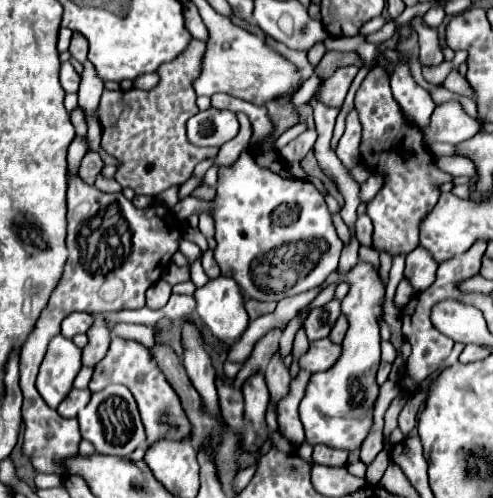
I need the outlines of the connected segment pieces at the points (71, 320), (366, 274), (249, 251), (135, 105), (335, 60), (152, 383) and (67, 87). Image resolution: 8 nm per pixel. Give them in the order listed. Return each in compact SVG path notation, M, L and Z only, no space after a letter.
M69 314L69 316L63 320L61 334L63 334L65 338L73 338L75 334L87 332L93 322L95 322L95 318L93 318L91 314Z
M359 262L355 270L347 272L347 276L331 274L327 284L333 282L349 282L351 290L343 298L343 314L349 318L349 330L343 340L343 354L335 366L331 366L325 372L317 372L311 376L311 382L307 386L305 398L299 404L299 416L305 428L307 442L311 446L325 444L339 450L359 450L363 440L373 428L373 408L375 400L379 396L379 384L375 382L377 370L379 370L379 324L377 316L381 314L381 302L385 296L385 288L381 284L381 278L377 270L371 264Z
M243 150L233 164L219 168L217 194L213 200L207 202L195 196L187 196L173 208L173 214L181 220L189 218L191 214L203 214L207 210L215 222L215 260L221 268L221 274L233 278L249 298L279 302L287 296L317 288L329 278L331 272L337 270L343 242L335 232L333 218L327 210L323 194L307 180L283 178L269 168L261 168L249 150Z
M191 40L191 46L187 46L187 50L179 54L175 62L159 66L157 74L161 76L161 82L151 92L137 88L127 92L103 92L99 104L99 120L103 126L101 146L107 154L115 156L121 162L115 180L123 188L129 186L137 194L155 198L163 190L187 182L199 162L219 154L215 148L191 146L185 136L185 122L199 112L195 104L197 94L193 90L193 82L201 74L205 50L205 42Z
M325 52L325 56L321 58L321 62L315 68L315 74L323 76L323 78L329 78L337 68L347 66L347 64L361 66L359 54L353 54L353 52Z
M121 336L111 338L111 346L109 346L107 356L95 366L89 390L99 392L99 390L107 388L109 384L123 384L133 392L137 406L139 406L139 412L141 412L141 418L143 418L143 426L147 430L147 446L151 442L157 442L163 436L189 438L189 422L183 414L181 402L179 402L175 390L167 384L163 372L151 360L145 346L141 346L135 340L125 340Z
M63 62L61 64L61 86L67 94L77 94L79 90L79 82L81 82L81 76L75 72L75 68L71 66L71 62Z

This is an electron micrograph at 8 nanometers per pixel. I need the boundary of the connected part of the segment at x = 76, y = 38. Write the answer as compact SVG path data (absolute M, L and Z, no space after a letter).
M73 32L73 40L71 40L71 46L69 46L69 52L73 54L73 58L85 60L87 58L87 50L89 50L87 38L83 38L83 34L79 34L79 32Z

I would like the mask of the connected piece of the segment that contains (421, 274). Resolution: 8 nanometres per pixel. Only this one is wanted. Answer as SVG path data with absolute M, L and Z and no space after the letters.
M417 246L411 254L407 254L405 260L405 278L413 284L417 292L429 288L435 282L435 272L439 264L431 256L431 252Z

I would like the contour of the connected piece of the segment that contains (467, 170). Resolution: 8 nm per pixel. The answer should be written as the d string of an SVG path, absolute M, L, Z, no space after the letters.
M433 156L435 162L439 162L439 170L447 172L451 176L467 176L473 178L475 176L475 164L467 158L459 158L459 156Z

